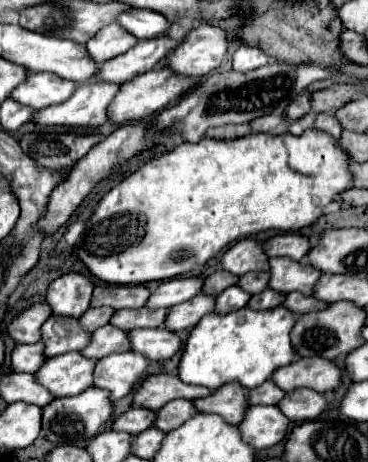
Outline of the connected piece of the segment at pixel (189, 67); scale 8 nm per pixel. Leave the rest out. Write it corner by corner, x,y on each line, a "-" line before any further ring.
199,24
169,52
163,66
179,76
207,76
223,64
227,52
227,36
221,28

